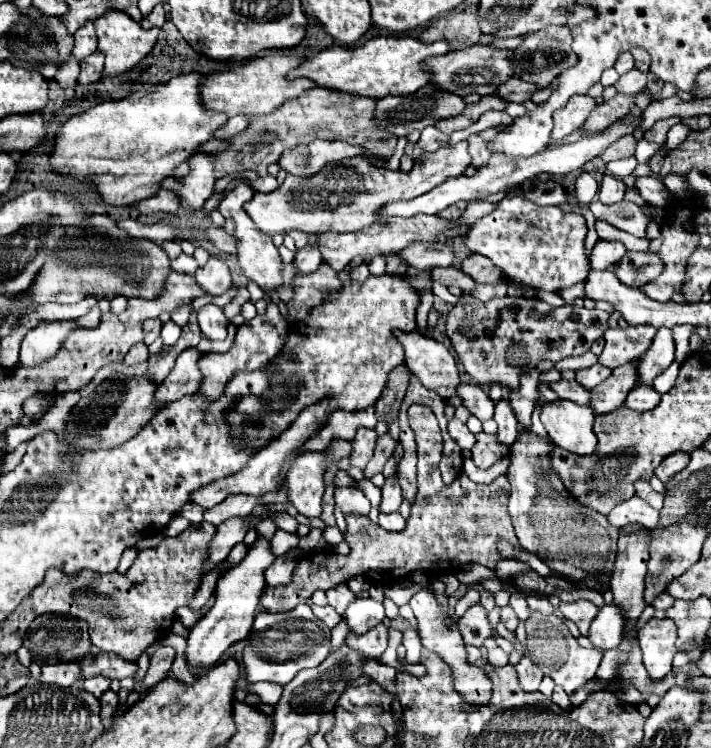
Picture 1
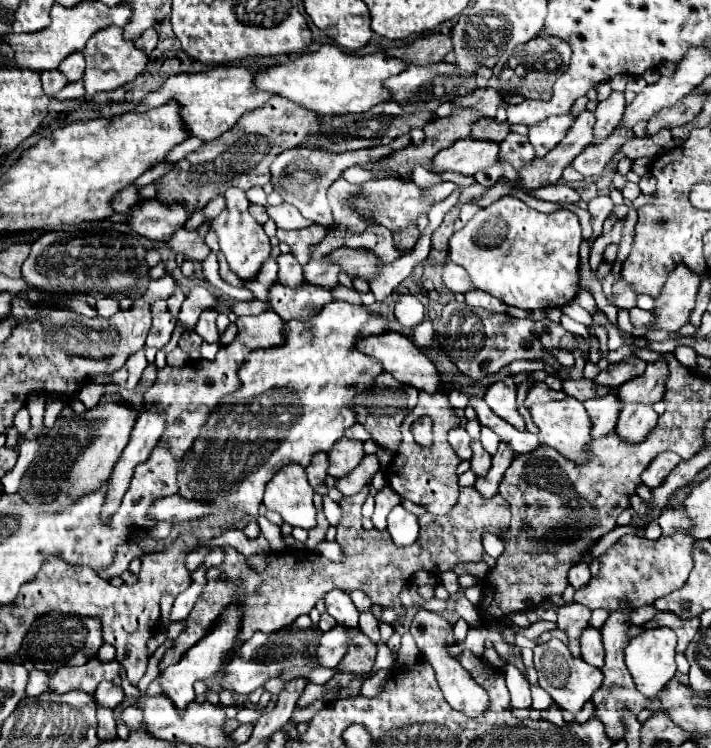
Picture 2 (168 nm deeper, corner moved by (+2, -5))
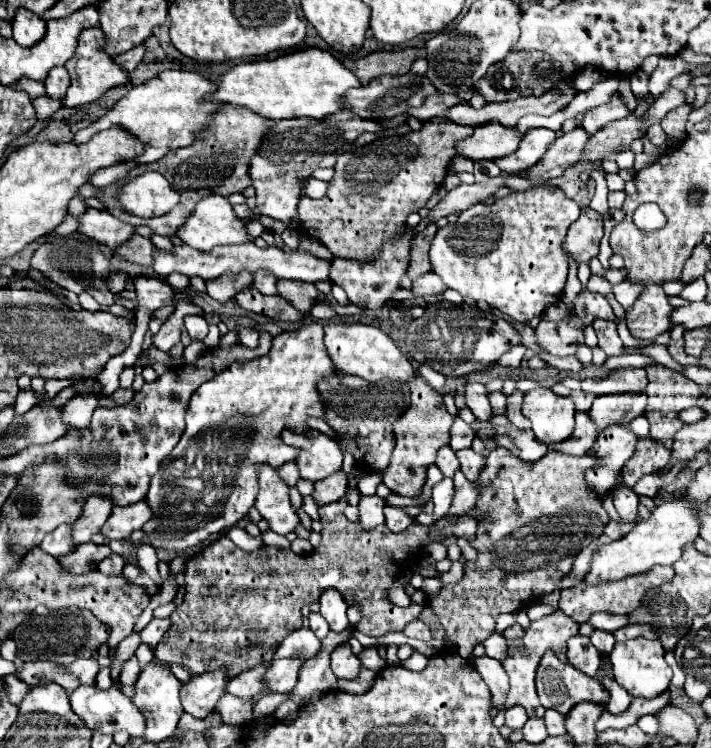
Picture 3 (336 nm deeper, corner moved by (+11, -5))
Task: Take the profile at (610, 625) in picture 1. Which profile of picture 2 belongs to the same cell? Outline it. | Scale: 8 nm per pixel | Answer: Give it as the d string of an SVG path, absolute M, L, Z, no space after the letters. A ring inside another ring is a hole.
M585 628L583 636L581 636L581 658L597 668L603 666L605 660L605 652L603 652L603 644L601 644L601 632L597 628Z

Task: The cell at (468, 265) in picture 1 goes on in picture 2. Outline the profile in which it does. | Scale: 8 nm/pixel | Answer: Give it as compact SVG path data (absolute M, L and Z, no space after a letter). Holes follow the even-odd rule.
M447 262L443 268L443 284L451 292L461 292L461 294L473 290L473 284L471 284L465 268L461 268L459 264L453 264L453 262Z

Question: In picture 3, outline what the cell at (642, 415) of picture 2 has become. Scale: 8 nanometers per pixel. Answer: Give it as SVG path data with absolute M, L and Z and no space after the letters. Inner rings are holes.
M614 424L612 428L606 428L592 446L592 454L598 458L598 464L596 468L590 468L586 472L588 488L596 496L606 496L608 492L612 492L618 484L620 468L634 450L636 436L626 426Z

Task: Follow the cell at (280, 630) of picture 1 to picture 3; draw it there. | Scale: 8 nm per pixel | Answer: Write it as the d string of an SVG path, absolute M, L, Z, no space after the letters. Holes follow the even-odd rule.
M224 668L216 672L204 672L204 674L190 674L190 680L182 684L180 698L184 712L192 714L194 718L206 718L208 712L212 712L214 704L224 696L226 688Z

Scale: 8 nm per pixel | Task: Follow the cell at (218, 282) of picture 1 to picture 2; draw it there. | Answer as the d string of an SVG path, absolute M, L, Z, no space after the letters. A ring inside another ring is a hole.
M195 284L191 286L191 292L187 294L181 312L179 312L179 322L183 322L187 328L195 328L197 324L197 316L205 310L205 308L215 308L219 302L219 298L215 298L205 286Z

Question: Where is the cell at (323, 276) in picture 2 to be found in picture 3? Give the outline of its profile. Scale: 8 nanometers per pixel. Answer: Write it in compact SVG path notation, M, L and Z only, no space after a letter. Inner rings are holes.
M278 280L276 288L278 288L278 296L288 300L298 312L304 314L314 306L314 298L318 296L314 284L296 284L292 280Z

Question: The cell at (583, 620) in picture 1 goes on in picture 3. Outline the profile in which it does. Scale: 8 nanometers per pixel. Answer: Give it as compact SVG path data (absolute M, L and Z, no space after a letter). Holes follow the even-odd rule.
M554 612L550 616L544 616L536 622L532 622L528 628L524 628L524 636L522 638L514 638L514 640L506 640L508 644L508 658L502 660L502 666L508 674L510 680L510 690L504 702L504 710L512 708L512 706L522 706L526 708L528 716L534 718L542 718L544 716L544 708L538 702L538 694L536 694L536 686L534 686L534 678L536 678L536 668L544 656L546 650L552 650L562 662L567 662L567 640L570 636L578 634L578 624L570 618L564 616L564 612Z

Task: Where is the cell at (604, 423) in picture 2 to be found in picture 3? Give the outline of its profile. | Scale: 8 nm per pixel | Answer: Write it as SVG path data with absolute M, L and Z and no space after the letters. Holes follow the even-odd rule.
M578 412L576 414L576 428L574 428L572 436L566 442L552 444L552 448L558 450L558 452L564 452L564 454L572 454L572 456L584 456L592 450L592 444L596 442L596 436L598 436L596 426L588 418L588 414Z

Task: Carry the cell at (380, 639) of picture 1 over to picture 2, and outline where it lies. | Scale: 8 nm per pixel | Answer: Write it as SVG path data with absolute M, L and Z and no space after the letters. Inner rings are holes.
M357 632L355 638L349 642L349 650L339 662L341 672L371 672L377 656L377 644L363 632Z

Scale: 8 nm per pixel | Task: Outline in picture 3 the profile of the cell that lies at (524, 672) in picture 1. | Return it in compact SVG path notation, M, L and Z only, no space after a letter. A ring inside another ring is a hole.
M510 708L506 712L506 726L512 728L512 730L522 730L526 720L528 720L528 716L526 716L526 712L522 708Z

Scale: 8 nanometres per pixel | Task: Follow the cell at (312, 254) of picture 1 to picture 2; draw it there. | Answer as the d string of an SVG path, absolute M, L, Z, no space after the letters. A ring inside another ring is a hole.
M287 252L277 258L279 262L279 282L291 288L297 288L297 284L303 282L303 266L297 262L297 258Z

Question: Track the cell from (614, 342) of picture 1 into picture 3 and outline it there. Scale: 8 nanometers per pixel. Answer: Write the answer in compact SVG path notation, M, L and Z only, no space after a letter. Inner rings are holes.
M620 368L610 372L608 378L594 380L586 378L582 380L582 390L590 392L594 396L606 396L606 394L640 394L644 392L648 380L646 370L642 368Z

